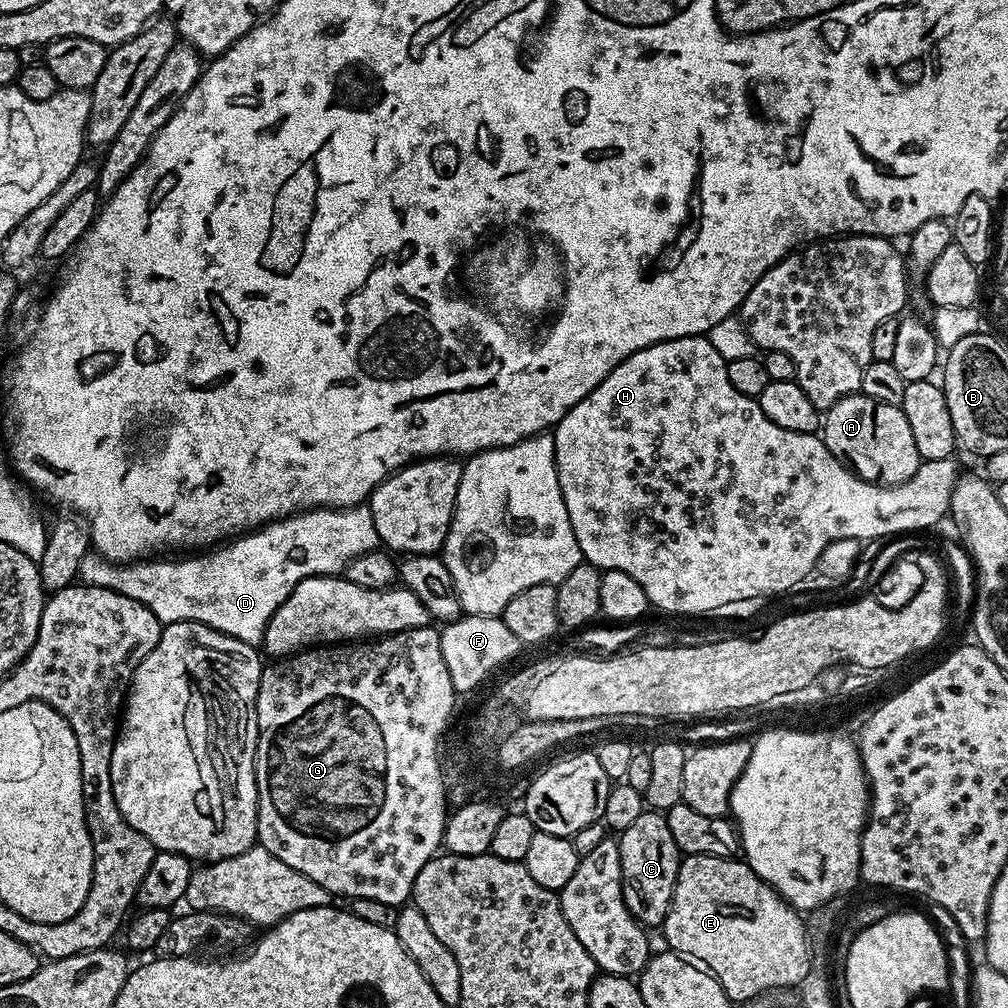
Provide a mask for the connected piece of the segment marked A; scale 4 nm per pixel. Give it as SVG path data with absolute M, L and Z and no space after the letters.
M853 394L834 402L822 416L825 446L856 475L872 484L901 484L909 480L922 463L910 422L899 404L878 402L863 394Z

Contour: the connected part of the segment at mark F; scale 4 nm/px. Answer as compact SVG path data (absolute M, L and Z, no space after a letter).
M461 615L459 620L449 620L439 629L442 659L450 670L450 682L457 693L472 692L499 664L512 660L522 651L522 645L510 634L506 622L500 616Z

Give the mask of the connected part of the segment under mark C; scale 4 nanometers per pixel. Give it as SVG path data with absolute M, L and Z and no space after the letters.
M645 810L633 825L619 833L619 864L622 866L623 900L626 910L645 929L659 929L672 905L682 853L670 833L667 817L656 810Z

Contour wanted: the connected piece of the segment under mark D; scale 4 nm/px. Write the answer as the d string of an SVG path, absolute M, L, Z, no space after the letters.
M371 507L354 508L313 508L306 512L297 512L294 516L285 516L283 520L274 520L225 543L213 556L196 554L193 560L180 560L175 564L168 558L144 558L139 562L113 562L99 554L89 554L80 563L79 579L94 588L109 588L126 594L142 602L156 617L161 625L193 620L238 638L242 642L256 646L263 641L264 631L278 606L302 582L311 576L334 576L343 573L348 563L367 552L377 551L380 539L378 530L374 530L374 514Z

